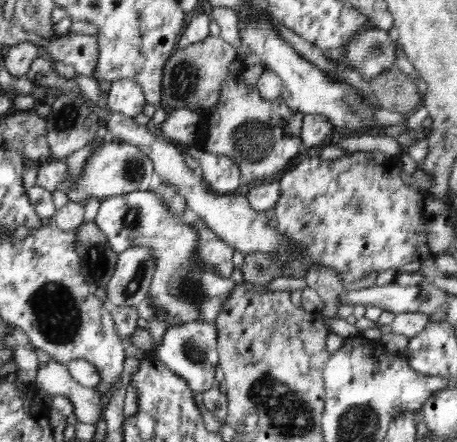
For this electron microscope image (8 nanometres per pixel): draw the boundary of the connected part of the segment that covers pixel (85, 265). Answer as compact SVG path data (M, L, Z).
M96 221L83 223L78 227L75 245L87 285L92 288L106 288L106 283L116 269L119 254L109 247L106 235L98 230Z

